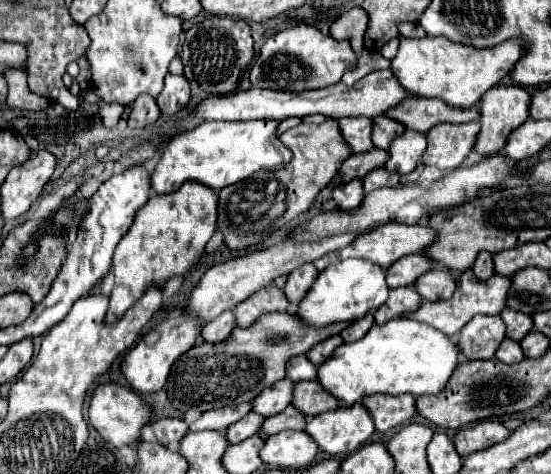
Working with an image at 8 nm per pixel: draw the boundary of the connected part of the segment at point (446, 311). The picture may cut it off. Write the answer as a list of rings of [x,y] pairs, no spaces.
[[[465,271],[459,277],[457,289],[455,289],[455,293],[453,293],[451,299],[447,299],[447,301],[435,301],[435,303],[433,301],[423,301],[419,305],[419,309],[413,311],[409,317],[411,319],[417,319],[417,321],[423,321],[423,323],[429,323],[431,327],[435,327],[441,333],[445,333],[447,337],[453,337],[477,313],[483,313],[483,315],[499,315],[499,311],[505,307],[505,299],[507,299],[509,285],[511,285],[511,277],[493,275],[487,281],[477,281],[469,271]]]

